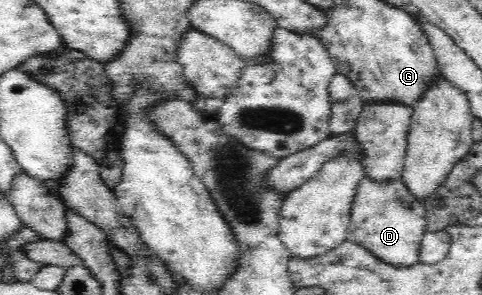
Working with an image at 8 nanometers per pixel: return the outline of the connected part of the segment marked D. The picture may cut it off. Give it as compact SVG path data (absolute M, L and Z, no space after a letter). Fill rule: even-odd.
M365 176L362 188L357 192L357 198L351 210L351 222L347 231L346 239L359 243L366 248L373 256L379 258L383 263L395 268L411 268L421 266L421 244L427 235L426 210L421 202L416 202L414 198L403 187L400 180L393 185L379 187L370 178Z

